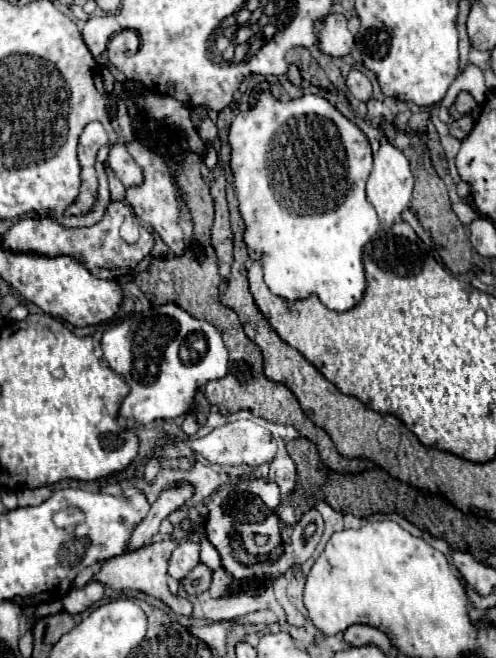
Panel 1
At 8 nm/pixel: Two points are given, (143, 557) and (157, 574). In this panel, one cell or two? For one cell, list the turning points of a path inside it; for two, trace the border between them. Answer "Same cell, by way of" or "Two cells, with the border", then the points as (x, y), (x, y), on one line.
Same cell, by way of (152, 571)

